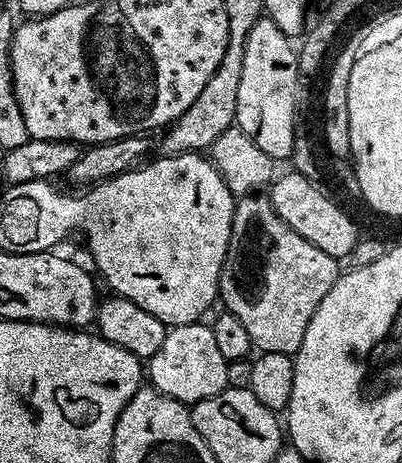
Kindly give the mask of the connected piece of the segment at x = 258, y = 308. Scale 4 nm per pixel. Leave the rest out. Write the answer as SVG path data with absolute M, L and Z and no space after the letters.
M265 193L239 197L234 203L228 252L220 272L218 293L225 309L244 324L250 345L263 354L297 354L320 300L340 277L339 259L304 240L272 208Z

